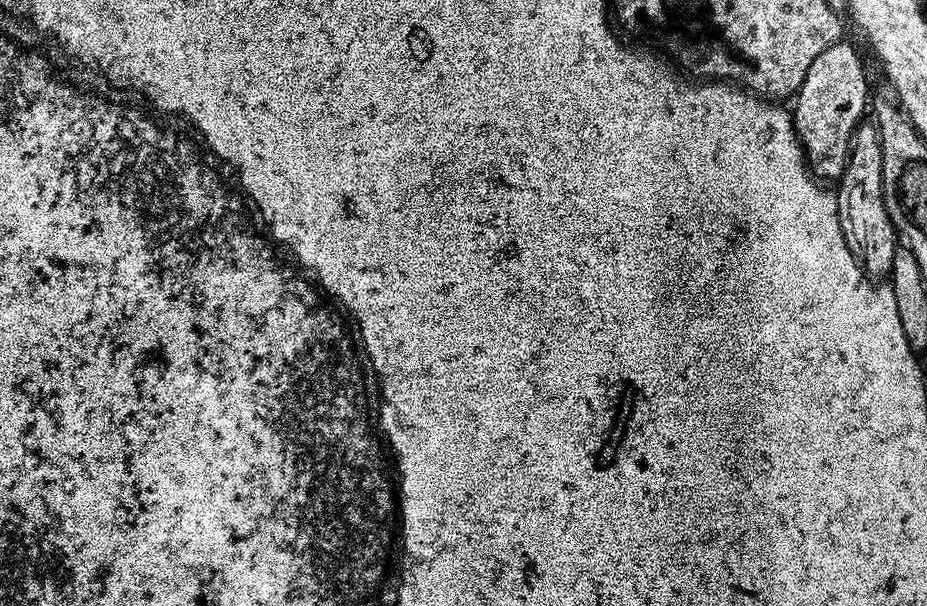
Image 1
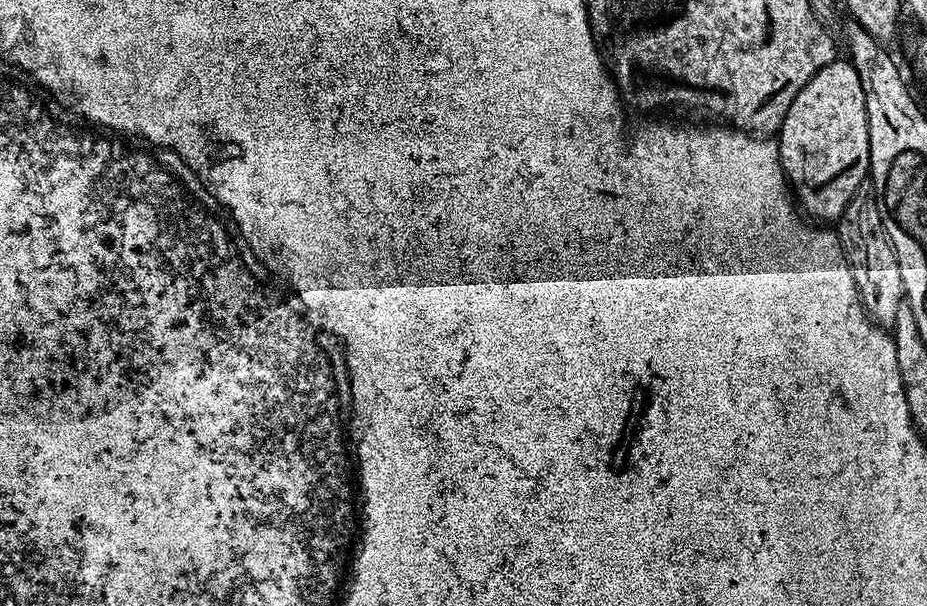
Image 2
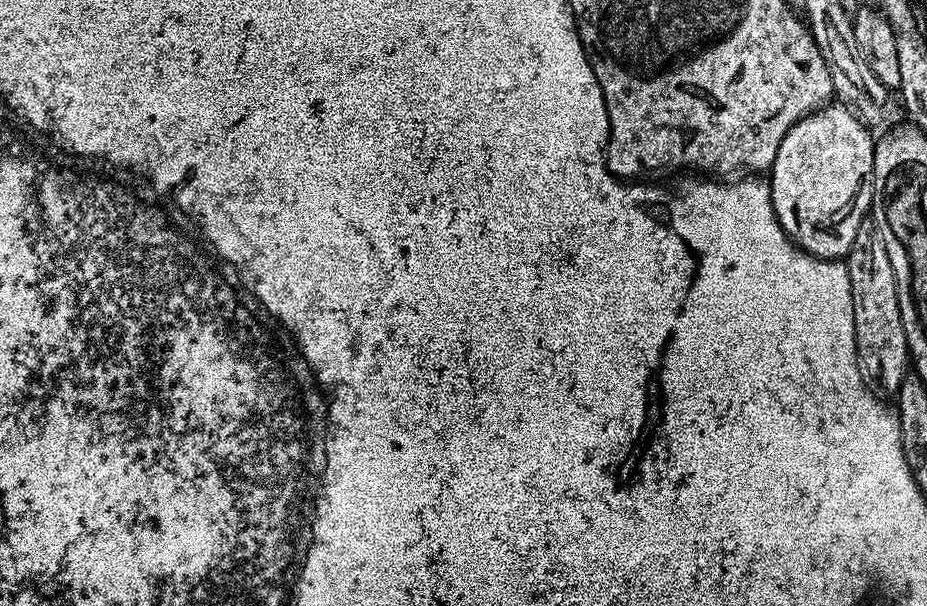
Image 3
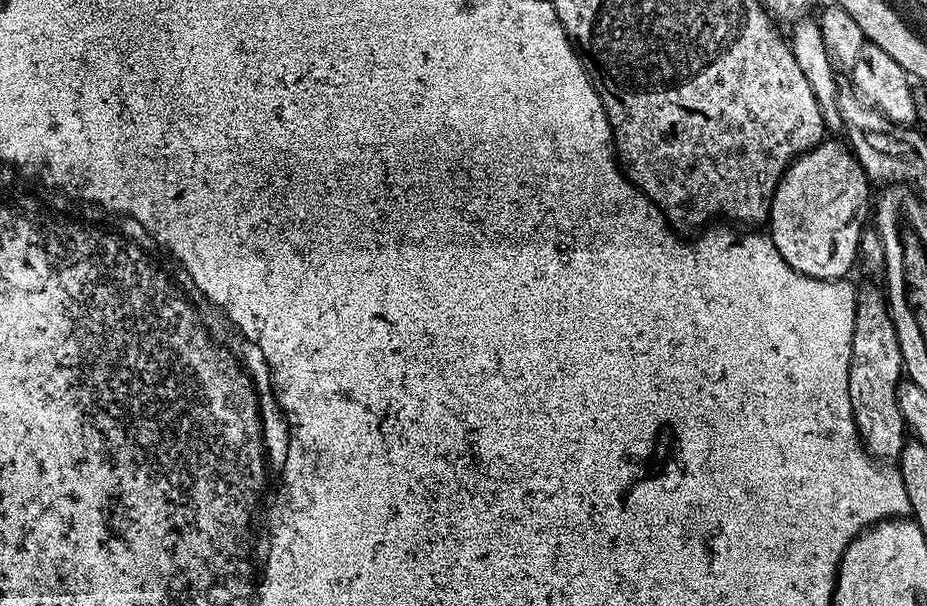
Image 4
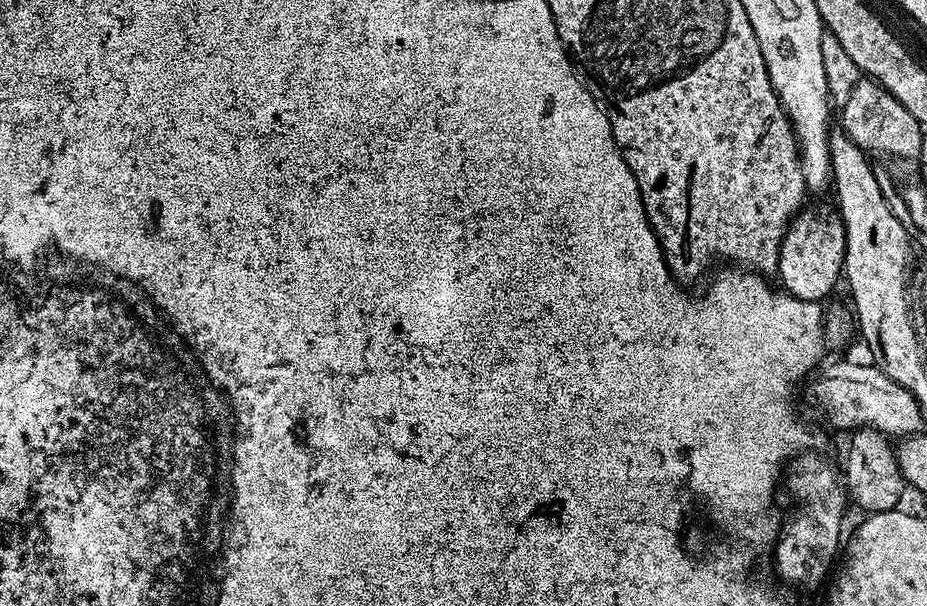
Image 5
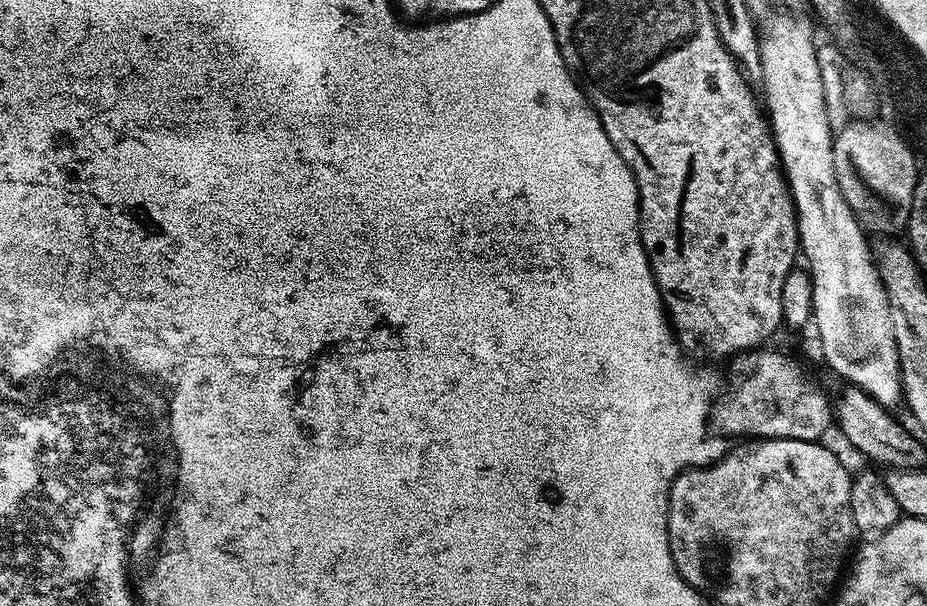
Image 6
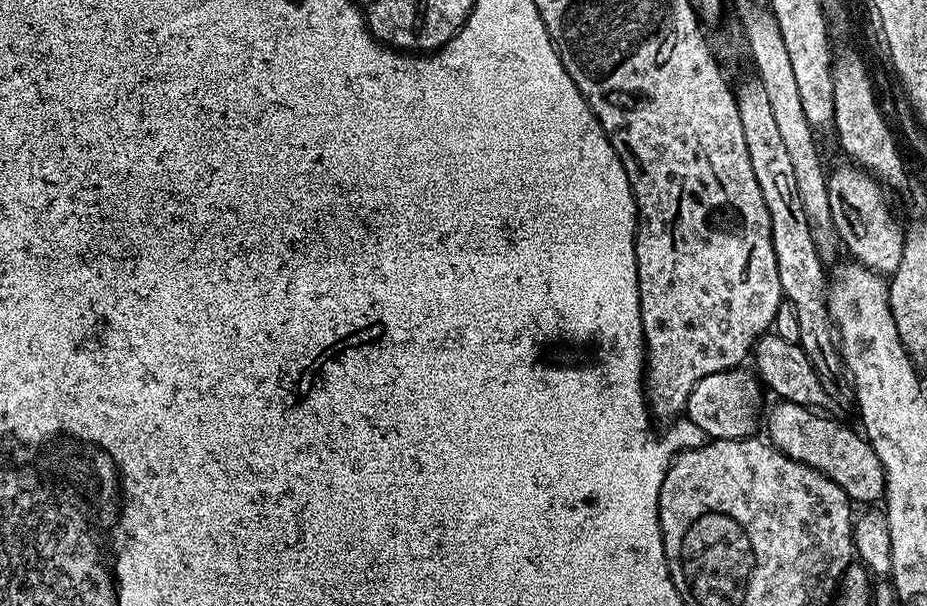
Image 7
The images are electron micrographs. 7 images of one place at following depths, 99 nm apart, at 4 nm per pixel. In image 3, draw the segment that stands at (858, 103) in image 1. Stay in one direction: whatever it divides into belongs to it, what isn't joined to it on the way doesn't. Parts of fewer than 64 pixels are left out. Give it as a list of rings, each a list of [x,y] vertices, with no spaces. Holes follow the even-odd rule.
[[[830,102],[800,119],[787,131],[775,155],[768,181],[775,216],[792,242],[821,260],[847,257],[873,198],[873,154],[875,139],[856,114],[839,102]]]

